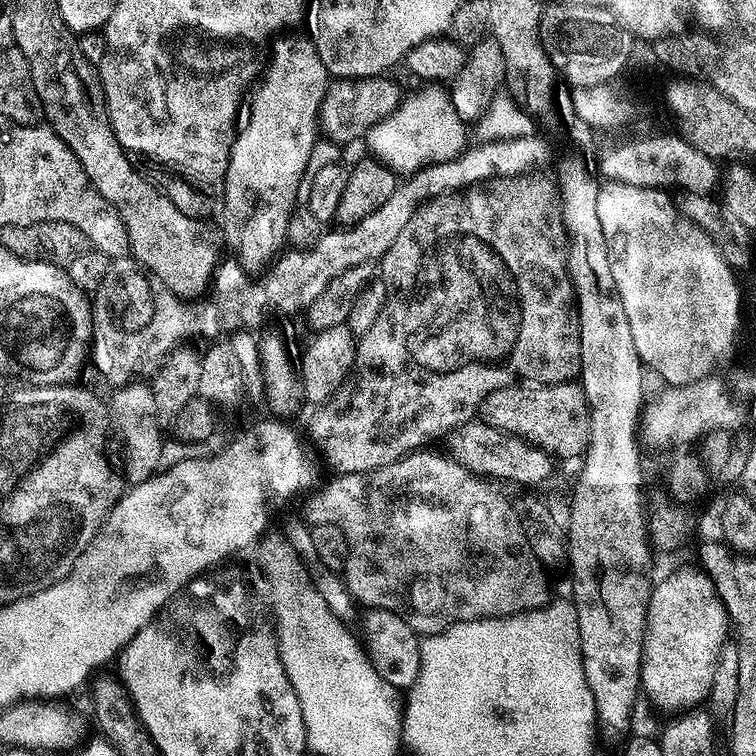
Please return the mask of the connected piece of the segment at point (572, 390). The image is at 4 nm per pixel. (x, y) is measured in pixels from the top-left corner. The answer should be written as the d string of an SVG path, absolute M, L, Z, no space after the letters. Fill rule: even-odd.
M576 382L566 384L514 383L508 388L494 390L494 394L486 397L480 404L478 416L484 423L494 426L500 432L508 432L512 436L528 440L556 458L559 456L580 458L588 450L588 403L584 389Z

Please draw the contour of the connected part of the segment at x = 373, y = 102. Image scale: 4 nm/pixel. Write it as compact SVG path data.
M383 75L369 79L337 79L329 83L322 109L322 132L327 139L341 146L363 141L368 131L400 108L402 93L394 81Z

